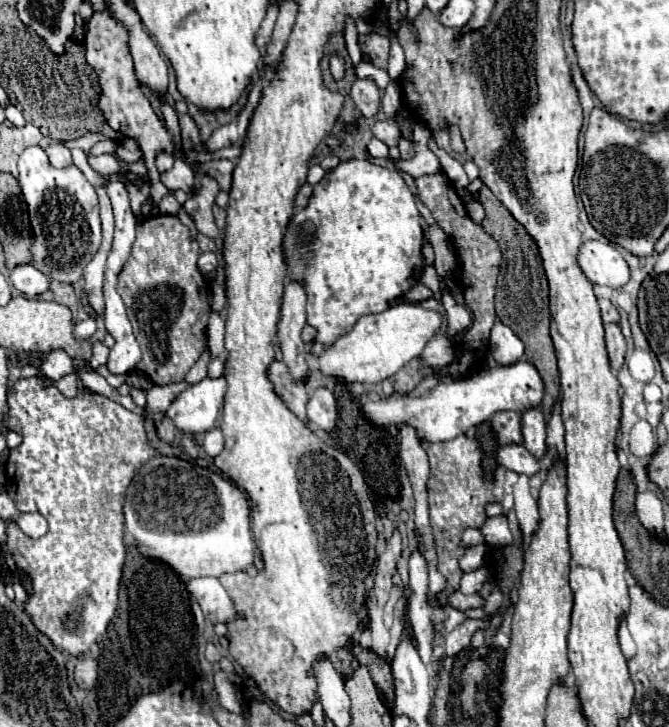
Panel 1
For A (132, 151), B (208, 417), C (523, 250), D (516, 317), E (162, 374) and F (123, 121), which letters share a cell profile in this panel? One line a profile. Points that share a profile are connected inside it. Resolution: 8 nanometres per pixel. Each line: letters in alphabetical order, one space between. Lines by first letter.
A
B
C D
E
F

